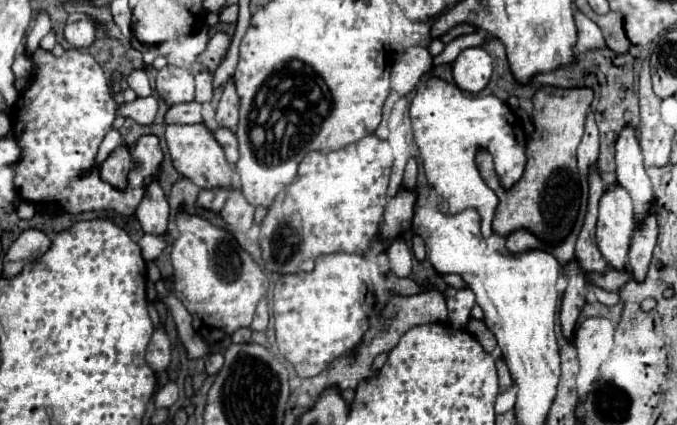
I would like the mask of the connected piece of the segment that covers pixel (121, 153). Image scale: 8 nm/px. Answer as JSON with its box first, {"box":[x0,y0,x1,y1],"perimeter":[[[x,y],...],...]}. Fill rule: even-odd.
{"box":[101,145,131,189],"perimeter":[[[127,145],[117,147],[103,163],[101,163],[101,179],[111,183],[117,189],[127,187],[127,173],[131,171],[131,151]]]}

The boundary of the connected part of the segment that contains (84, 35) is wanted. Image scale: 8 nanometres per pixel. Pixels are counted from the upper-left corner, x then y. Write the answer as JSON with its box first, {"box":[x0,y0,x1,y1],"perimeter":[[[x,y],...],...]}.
{"box":[65,21,95,49],"perimeter":[[[89,21],[67,23],[65,39],[77,49],[85,49],[85,47],[89,47],[95,41],[95,27]]]}

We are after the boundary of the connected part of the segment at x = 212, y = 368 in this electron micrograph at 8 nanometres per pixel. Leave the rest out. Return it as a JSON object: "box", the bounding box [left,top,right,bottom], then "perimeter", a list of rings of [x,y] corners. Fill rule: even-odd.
{"box":[205,353,223,375],"perimeter":[[[211,353],[211,355],[207,357],[207,361],[205,361],[207,373],[209,373],[209,375],[215,375],[215,373],[219,373],[221,367],[223,367],[223,355],[221,355],[221,353]]]}

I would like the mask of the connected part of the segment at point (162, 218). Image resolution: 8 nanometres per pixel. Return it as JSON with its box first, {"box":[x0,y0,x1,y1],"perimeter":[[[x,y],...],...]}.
{"box":[135,187,169,235],"perimeter":[[[147,187],[143,201],[137,207],[135,217],[149,235],[165,235],[169,223],[169,203],[161,187]]]}

